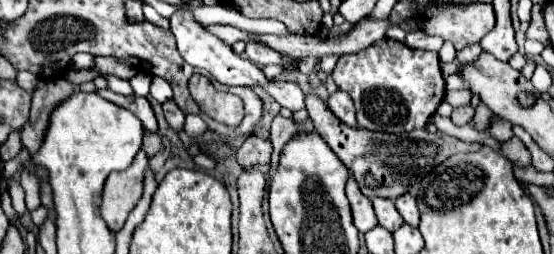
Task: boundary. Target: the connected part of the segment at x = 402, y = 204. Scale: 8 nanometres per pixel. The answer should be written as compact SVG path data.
M403 194L395 200L395 206L399 210L399 214L403 216L403 220L411 226L417 226L419 224L419 210L417 210L417 204L415 204L415 198L411 194Z

